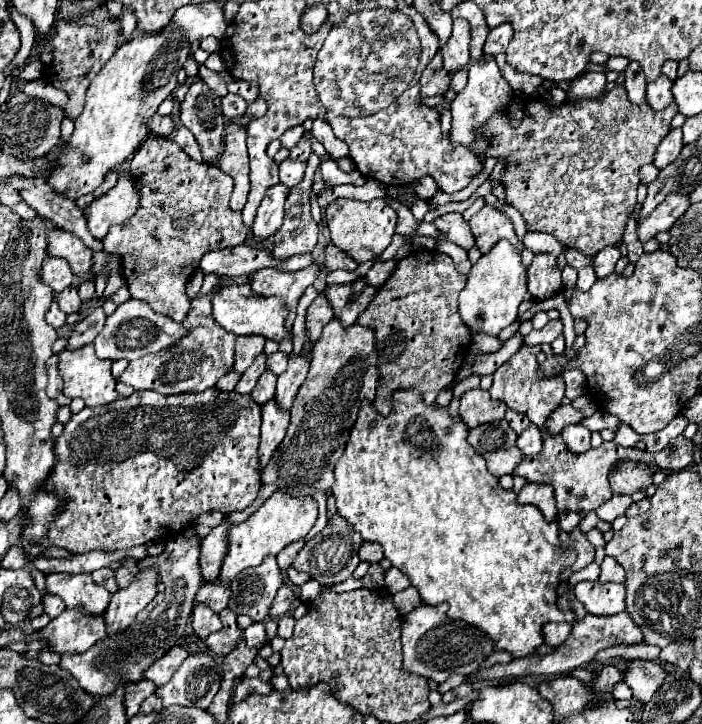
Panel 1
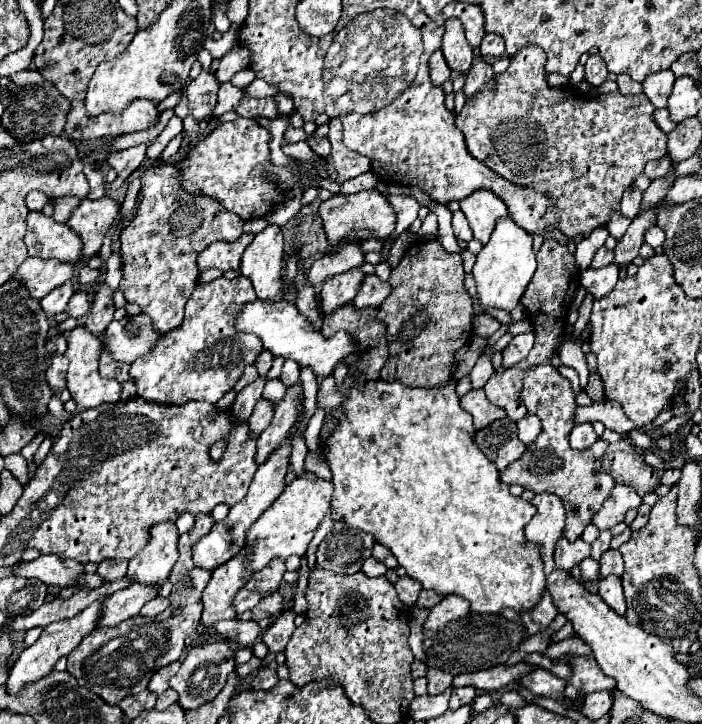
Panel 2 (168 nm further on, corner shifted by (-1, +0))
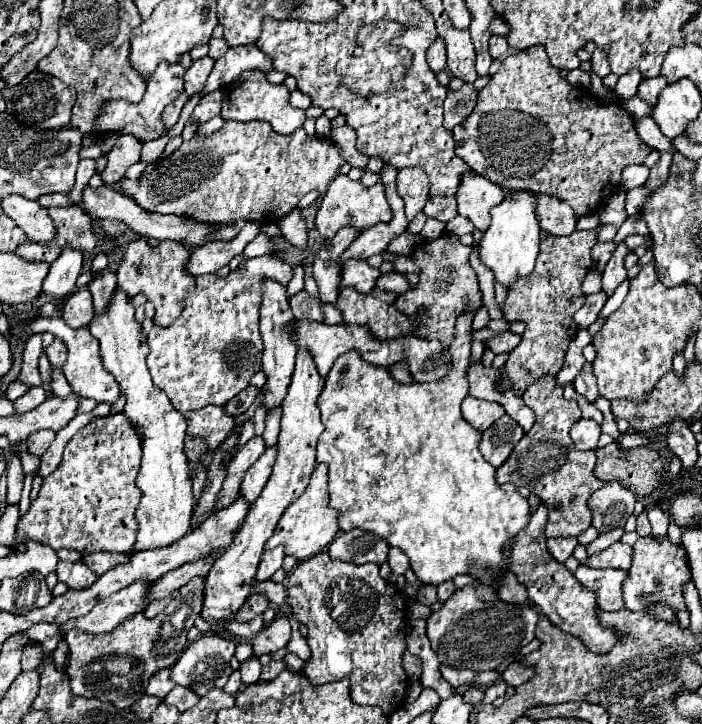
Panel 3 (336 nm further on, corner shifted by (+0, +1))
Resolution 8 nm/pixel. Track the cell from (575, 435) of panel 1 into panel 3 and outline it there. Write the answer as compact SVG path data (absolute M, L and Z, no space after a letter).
M579 419L571 427L571 439L579 451L589 451L597 449L597 441L601 435L601 425L591 419Z

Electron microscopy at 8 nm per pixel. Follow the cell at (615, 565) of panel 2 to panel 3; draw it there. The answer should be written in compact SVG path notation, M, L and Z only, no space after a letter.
M613 543L605 551L599 551L595 555L589 555L585 559L585 563L589 567L595 567L595 569L613 567L613 569L625 569L627 571L631 567L631 559L633 559L633 547L631 545Z

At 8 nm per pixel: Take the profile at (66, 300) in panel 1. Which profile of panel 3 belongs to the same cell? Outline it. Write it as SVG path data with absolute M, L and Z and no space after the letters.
M87 287L79 289L77 293L73 293L67 299L65 307L63 307L63 319L73 329L87 327L91 323L93 315L95 315L95 311L93 311L93 297L91 297Z

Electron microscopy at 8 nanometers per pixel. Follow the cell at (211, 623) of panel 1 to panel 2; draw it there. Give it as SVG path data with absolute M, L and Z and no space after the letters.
M242 552L212 572L212 578L202 594L204 626L214 626L220 620L236 618L236 612L230 606L230 600L246 584L250 576L252 576L252 570L246 570L242 564Z

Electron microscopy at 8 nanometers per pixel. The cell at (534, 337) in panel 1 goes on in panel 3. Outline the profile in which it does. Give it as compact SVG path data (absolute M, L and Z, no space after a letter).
M503 331L503 333L495 333L491 339L487 339L485 347L489 347L493 353L509 353L519 345L521 337L511 333L511 331Z

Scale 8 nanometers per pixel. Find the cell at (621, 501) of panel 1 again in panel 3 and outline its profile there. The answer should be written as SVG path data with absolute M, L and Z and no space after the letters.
M617 481L605 483L595 495L589 497L589 509L593 513L593 527L597 531L611 531L625 527L627 519L633 515L635 495L621 487Z

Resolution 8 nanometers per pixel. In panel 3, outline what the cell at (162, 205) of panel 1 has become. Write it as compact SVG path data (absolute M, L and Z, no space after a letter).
M145 239L131 241L125 249L123 263L117 269L117 281L121 285L119 289L123 289L129 295L139 295L139 293L147 295L147 299L155 305L155 313L157 313L153 319L155 325L167 327L181 315L183 311L181 301L195 287L195 279L185 271L185 263L189 255L191 251L175 241L161 241L159 247L149 247Z

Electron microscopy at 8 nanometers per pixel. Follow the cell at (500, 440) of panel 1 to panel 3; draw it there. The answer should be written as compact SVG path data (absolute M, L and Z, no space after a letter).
M503 415L483 433L483 439L479 445L483 457L493 467L499 467L509 457L509 453L513 451L517 441L523 437L523 433L525 431L517 421L513 421L509 415Z

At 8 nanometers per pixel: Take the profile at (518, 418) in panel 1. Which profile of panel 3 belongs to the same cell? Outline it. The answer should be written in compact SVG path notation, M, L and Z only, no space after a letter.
M599 223L597 229L593 229L593 231L575 231L569 237L555 237L555 235L545 237L541 241L541 251L539 251L539 257L537 257L533 273L525 275L521 279L515 279L507 287L507 299L505 299L503 307L501 307L503 317L507 321L523 321L525 323L525 333L521 337L521 343L511 351L509 361L503 365L503 371L509 373L509 377L513 381L513 391L519 397L525 393L525 389L531 383L535 383L537 379L541 379L545 375L553 375L555 377L561 371L561 367L563 367L567 347L577 335L577 325L573 323L573 315L585 303L585 293L581 291L581 285L583 285L583 279L587 277L587 273L591 271L591 265L593 265L591 263L591 249L597 243L597 235L599 235L601 225L603 223Z

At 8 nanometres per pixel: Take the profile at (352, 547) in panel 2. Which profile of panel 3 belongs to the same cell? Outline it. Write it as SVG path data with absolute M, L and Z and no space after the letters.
M353 529L349 533L341 533L331 545L329 555L333 559L351 561L351 563L385 563L389 555L389 545L385 539L379 539L379 535L373 535L371 531Z

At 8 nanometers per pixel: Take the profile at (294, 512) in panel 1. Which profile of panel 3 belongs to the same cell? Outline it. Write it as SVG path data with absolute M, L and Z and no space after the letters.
M321 463L315 469L305 493L285 509L273 537L265 543L265 549L283 545L285 555L293 555L301 561L301 559L309 559L309 555L317 555L317 551L323 551L335 539L335 535L339 533L339 519L337 519L335 509L329 507L327 471L329 471L329 467L325 467L325 463Z

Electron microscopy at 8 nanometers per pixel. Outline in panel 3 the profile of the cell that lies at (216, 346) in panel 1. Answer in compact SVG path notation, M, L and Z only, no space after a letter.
M273 255L243 259L227 277L201 275L195 289L183 299L183 313L169 327L149 331L151 353L147 367L153 383L167 393L173 407L187 415L207 405L225 405L233 395L249 385L249 379L261 371L263 339L259 335L261 283L273 279L287 287L293 279L293 267Z

